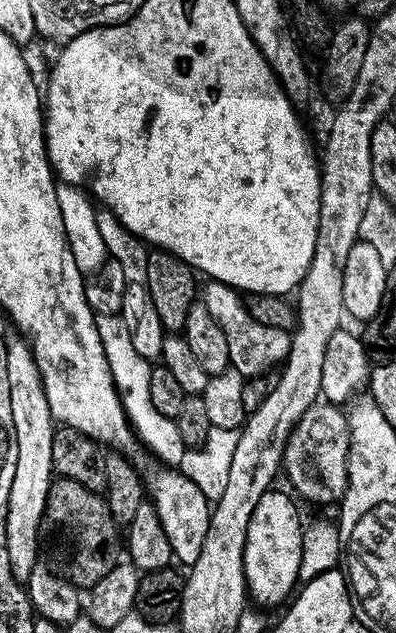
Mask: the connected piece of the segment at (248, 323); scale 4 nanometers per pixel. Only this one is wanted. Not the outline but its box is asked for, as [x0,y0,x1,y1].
[199,280,290,378]

